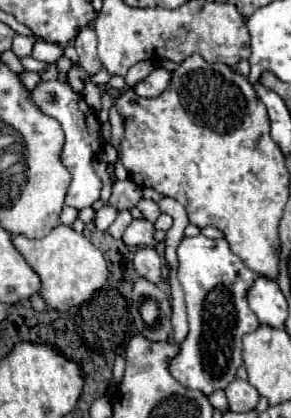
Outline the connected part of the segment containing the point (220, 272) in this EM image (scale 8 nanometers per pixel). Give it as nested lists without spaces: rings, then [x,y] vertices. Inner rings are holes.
[[[203,234],[183,238],[179,248],[179,282],[185,290],[189,334],[181,346],[181,352],[169,360],[173,376],[193,390],[201,390],[209,396],[213,390],[227,388],[235,380],[241,360],[241,338],[259,328],[257,316],[247,304],[247,290],[257,280],[237,254],[231,252],[227,240],[213,240]]]

